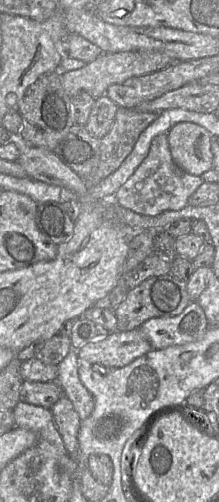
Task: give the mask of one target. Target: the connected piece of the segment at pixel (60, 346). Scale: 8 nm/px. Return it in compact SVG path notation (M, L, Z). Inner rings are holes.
M56 334L50 339L34 342L16 351L16 357L22 362L38 359L46 364L58 365L68 354L70 347L70 337Z

